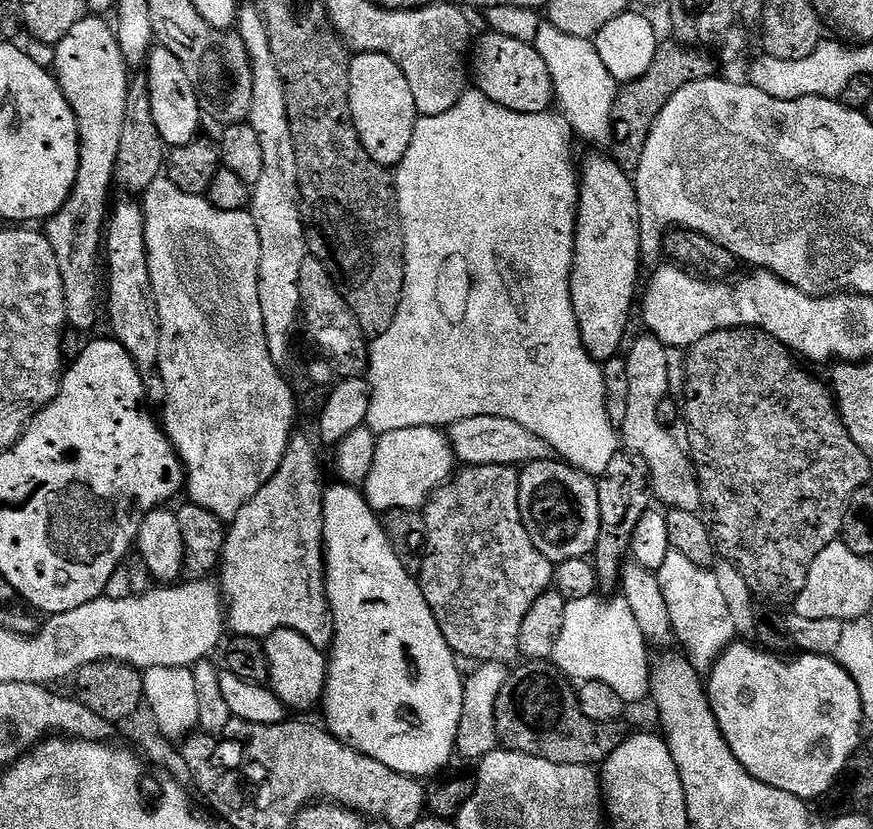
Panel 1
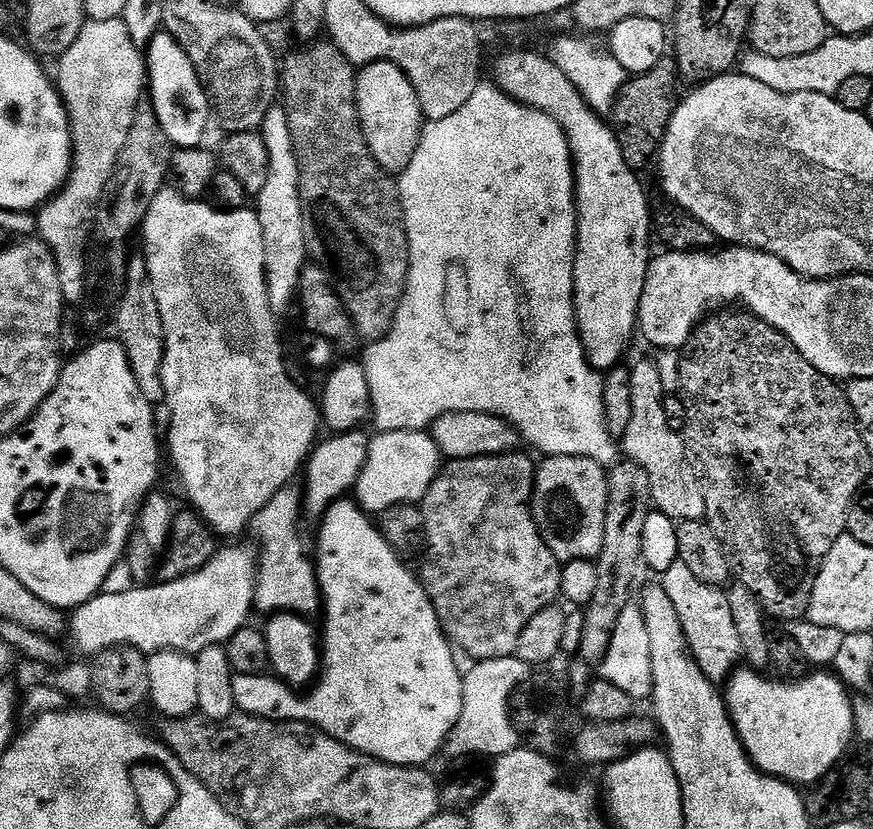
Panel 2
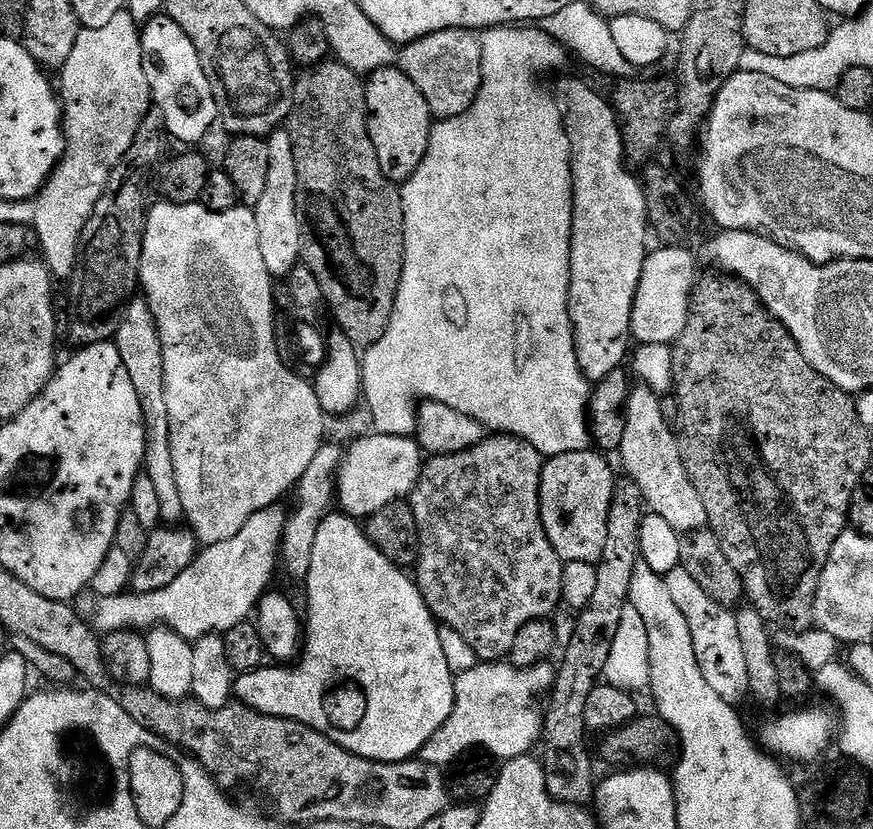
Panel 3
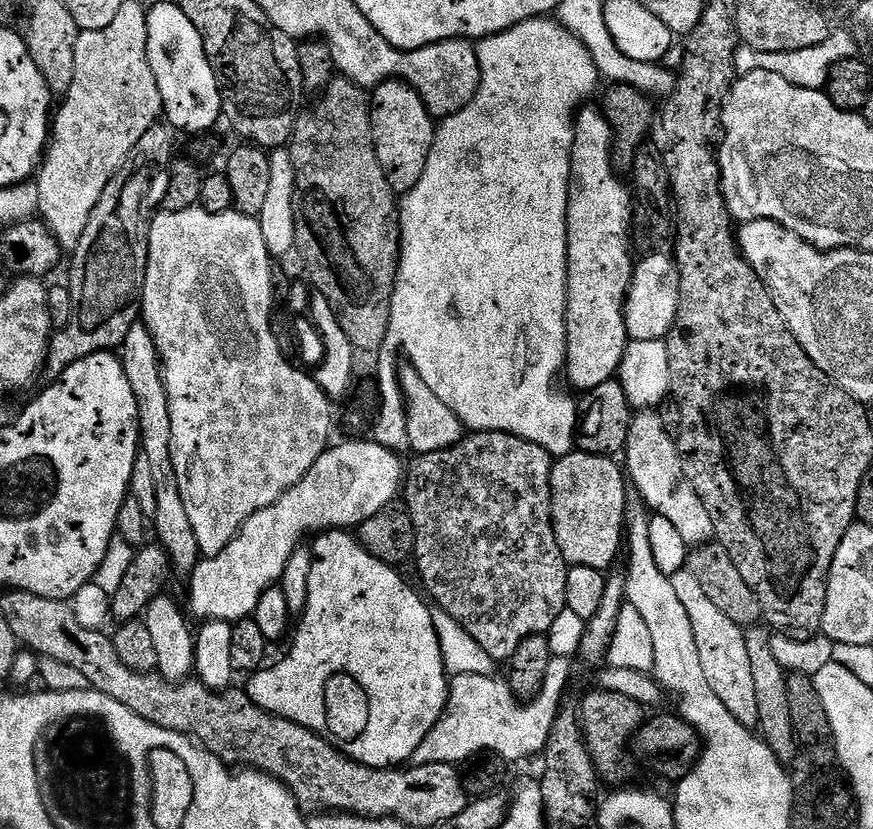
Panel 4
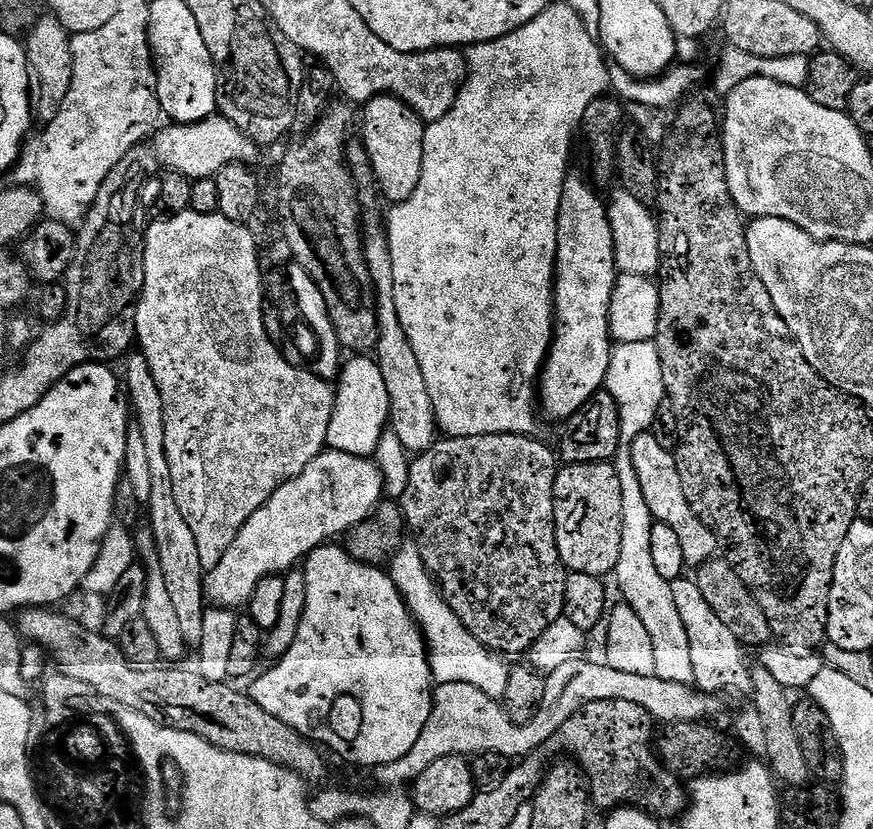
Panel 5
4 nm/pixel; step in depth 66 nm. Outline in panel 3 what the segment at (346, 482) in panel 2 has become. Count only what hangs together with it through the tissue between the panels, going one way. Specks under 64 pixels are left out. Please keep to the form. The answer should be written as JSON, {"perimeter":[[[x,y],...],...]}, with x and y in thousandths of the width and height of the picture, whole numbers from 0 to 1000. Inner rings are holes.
{"perimeter":[[[372,533],[360,548],[360,557],[351,572],[346,572],[342,584],[337,590],[339,615],[330,624],[330,633],[325,637],[325,654],[321,657],[323,685],[344,702],[352,701],[355,692],[355,673],[360,668],[360,649],[364,645],[364,634],[378,621],[385,603],[385,575],[389,572],[389,560],[394,555],[395,542],[380,533]]]}

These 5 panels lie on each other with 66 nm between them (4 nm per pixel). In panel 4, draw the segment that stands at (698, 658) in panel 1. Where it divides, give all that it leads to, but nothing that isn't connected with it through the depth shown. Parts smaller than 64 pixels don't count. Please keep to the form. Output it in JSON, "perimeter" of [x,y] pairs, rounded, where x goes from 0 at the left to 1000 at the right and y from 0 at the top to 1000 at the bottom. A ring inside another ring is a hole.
{"perimeter":[[[787,688],[773,690],[767,697],[781,732],[790,745],[790,755],[795,755],[795,774],[800,779],[800,794],[804,797],[804,808],[809,813],[809,823],[813,823],[813,832],[827,842],[827,852],[841,861],[851,873],[869,875],[868,842],[864,842],[864,813],[859,813],[859,793],[855,785],[855,762],[849,754],[836,750],[812,719],[804,713],[804,707],[795,698],[795,692]]]}

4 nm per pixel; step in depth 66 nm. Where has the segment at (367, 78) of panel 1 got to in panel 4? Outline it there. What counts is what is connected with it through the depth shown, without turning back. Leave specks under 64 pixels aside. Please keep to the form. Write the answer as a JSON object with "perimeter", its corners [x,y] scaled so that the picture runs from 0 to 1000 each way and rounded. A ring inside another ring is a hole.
{"perimeter":[[[444,97],[425,107],[422,141],[426,148],[426,175],[431,179],[438,210],[442,210],[442,220],[447,220],[450,232],[466,234],[474,224],[479,224],[479,215],[483,215],[483,205],[488,205],[488,191],[495,180],[497,141],[490,136],[490,129],[481,115],[462,97]]]}

